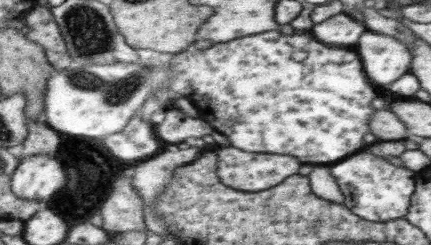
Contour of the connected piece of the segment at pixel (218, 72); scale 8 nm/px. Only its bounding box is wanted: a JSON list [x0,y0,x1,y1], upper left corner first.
[169,29,377,163]

